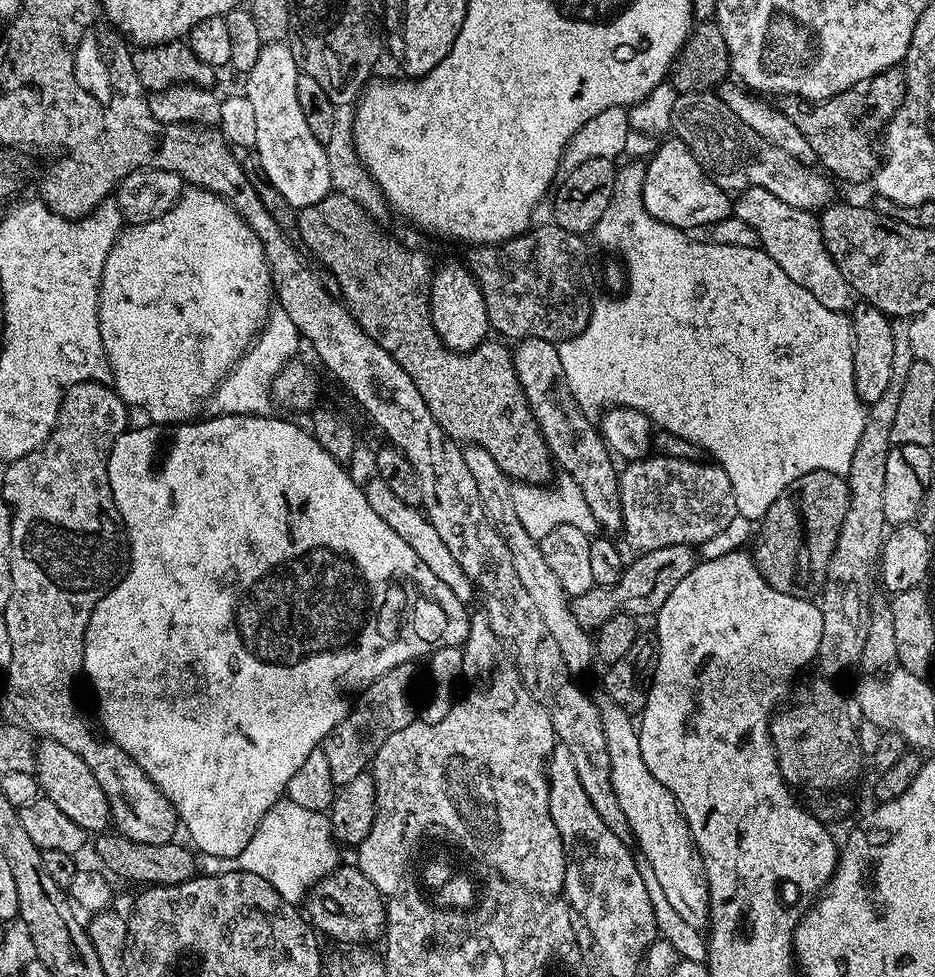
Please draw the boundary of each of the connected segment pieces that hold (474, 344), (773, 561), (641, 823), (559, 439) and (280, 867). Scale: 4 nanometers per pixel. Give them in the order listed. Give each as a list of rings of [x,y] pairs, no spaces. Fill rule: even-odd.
[[[460,264],[437,267],[432,277],[432,321],[440,341],[452,352],[473,352],[489,339],[486,304],[476,277]]]
[[[785,494],[770,502],[770,510],[758,521],[760,533],[756,536],[756,545],[750,548],[752,560],[758,566],[762,578],[782,594],[803,597],[804,576],[806,580],[806,557],[804,554],[804,523],[800,517],[797,497]]]
[[[607,694],[597,695],[595,701],[602,720],[602,734],[606,736],[606,751],[610,754],[610,782],[618,797],[618,806],[622,806],[622,814],[626,814],[632,840],[638,842],[641,857],[652,866],[663,893],[679,917],[689,926],[707,929],[710,923],[708,879],[686,818],[680,812],[674,794],[670,794],[670,790],[666,790],[666,786],[662,786],[662,782],[650,774],[646,762],[642,762],[640,734],[633,717]]]
[[[530,337],[519,341],[511,349],[514,370],[518,374],[520,388],[526,394],[526,402],[534,414],[534,418],[540,427],[540,433],[544,435],[544,440],[548,444],[548,450],[552,454],[553,461],[565,468],[567,479],[572,480],[582,490],[582,498],[586,498],[586,506],[590,506],[590,514],[594,514],[597,525],[601,529],[619,529],[624,523],[622,510],[620,509],[620,477],[618,468],[612,465],[614,461],[613,453],[605,443],[600,429],[595,423],[591,424],[584,409],[579,408],[576,399],[570,394],[568,383],[562,370],[562,358],[560,349],[555,343],[542,338]]]
[[[284,798],[264,815],[240,856],[230,860],[204,856],[202,868],[208,874],[234,872],[237,869],[258,874],[258,878],[266,878],[266,882],[270,882],[270,886],[274,886],[286,902],[299,905],[313,886],[327,878],[341,863],[340,852],[336,848],[340,849],[334,839],[332,821],[325,813],[302,810],[302,806]]]

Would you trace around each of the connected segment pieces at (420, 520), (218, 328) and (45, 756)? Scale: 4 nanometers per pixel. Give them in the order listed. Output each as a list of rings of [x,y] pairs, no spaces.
[[[372,478],[369,484],[365,483],[363,490],[366,494],[366,502],[370,502],[370,506],[378,514],[378,518],[382,518],[382,522],[386,522],[386,526],[390,526],[390,530],[394,530],[394,534],[398,534],[398,538],[402,538],[402,542],[406,542],[406,546],[410,546],[410,550],[414,550],[414,554],[418,554],[418,558],[422,558],[422,562],[426,562],[426,567],[441,582],[446,582],[446,586],[450,586],[450,590],[459,600],[471,601],[474,589],[470,578],[466,578],[466,570],[462,570],[462,566],[458,566],[458,562],[454,562],[454,554],[450,554],[446,542],[442,542],[438,530],[434,530],[434,526],[428,521],[428,517],[424,515],[423,511],[414,506],[406,506],[406,502],[401,502],[390,491],[390,486],[386,486],[386,482],[382,482],[378,478]]]
[[[185,187],[180,201],[169,212],[162,214],[162,218],[151,220],[145,224],[133,224],[125,227],[106,258],[106,266],[102,270],[100,279],[98,326],[116,392],[124,399],[124,403],[128,405],[129,409],[136,411],[137,408],[138,411],[145,412],[152,419],[149,421],[153,425],[175,426],[195,421],[201,415],[206,401],[212,397],[216,387],[227,378],[240,357],[252,347],[253,340],[259,336],[260,329],[269,318],[273,304],[272,271],[268,268],[268,259],[260,239],[252,233],[247,222],[222,197],[215,196],[213,192],[207,192],[204,188]]]
[[[41,739],[36,745],[36,781],[40,783],[43,799],[54,802],[66,818],[78,822],[86,834],[104,834],[112,824],[110,802],[106,802],[106,794],[102,794],[102,786],[98,786],[98,778],[90,771],[90,766],[78,758],[74,750],[62,746],[62,742]]]

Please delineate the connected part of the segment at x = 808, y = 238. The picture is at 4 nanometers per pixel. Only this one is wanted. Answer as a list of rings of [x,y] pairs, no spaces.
[[[746,188],[735,197],[734,214],[756,231],[759,247],[774,258],[776,265],[791,280],[798,282],[798,286],[810,290],[822,306],[844,312],[853,303],[854,293],[830,258],[820,233],[819,219],[811,211],[782,202],[782,198],[778,198],[778,194],[770,194],[770,190]]]

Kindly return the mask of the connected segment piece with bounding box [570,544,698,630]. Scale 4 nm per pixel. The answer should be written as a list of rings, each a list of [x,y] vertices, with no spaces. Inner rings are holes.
[[[675,544],[666,546],[662,550],[650,550],[639,553],[636,561],[629,563],[624,570],[624,577],[614,586],[602,588],[594,586],[586,594],[571,597],[572,613],[578,622],[578,626],[589,630],[595,630],[602,626],[610,618],[614,618],[619,612],[627,612],[637,618],[655,617],[656,611],[670,598],[674,586],[694,570],[698,563],[697,549],[691,544]]]

